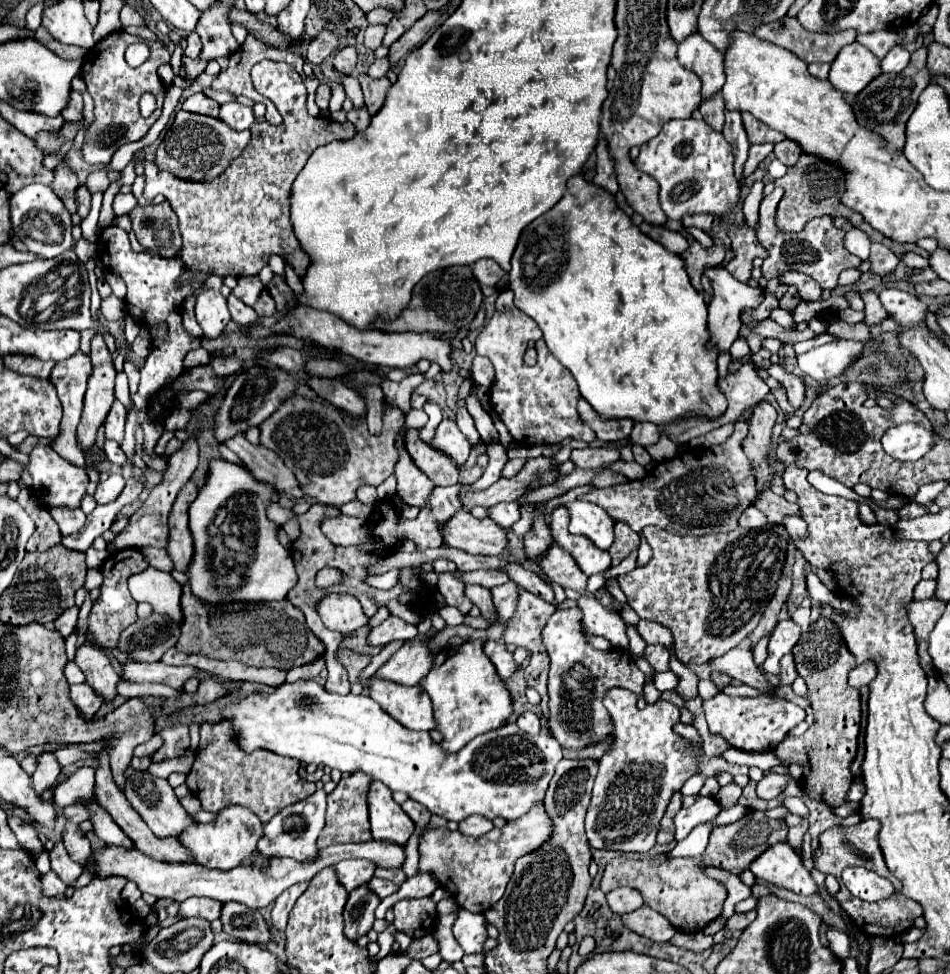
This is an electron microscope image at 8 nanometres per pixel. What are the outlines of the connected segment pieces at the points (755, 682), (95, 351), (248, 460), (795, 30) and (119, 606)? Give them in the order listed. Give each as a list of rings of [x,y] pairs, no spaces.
[[[734,647],[728,653],[724,653],[722,657],[718,657],[716,661],[708,661],[708,667],[712,671],[726,673],[740,683],[746,683],[760,691],[768,691],[770,695],[774,695],[774,691],[776,691],[776,687],[770,685],[766,681],[764,673],[756,667],[756,663],[752,659],[752,651],[748,647]]]
[[[94,335],[90,347],[92,375],[88,379],[88,391],[84,397],[84,411],[78,425],[78,441],[82,449],[92,449],[96,431],[104,423],[112,403],[114,403],[114,365],[100,335]]]
[[[236,433],[232,439],[226,439],[224,445],[232,449],[244,463],[252,469],[252,473],[260,475],[260,481],[272,481],[284,491],[288,497],[302,497],[298,481],[290,469],[286,469],[284,461],[272,449],[262,445],[252,445],[244,433]]]
[[[788,15],[766,25],[758,25],[758,29],[754,29],[754,35],[794,51],[806,63],[816,63],[816,61],[832,63],[838,51],[844,45],[852,43],[856,37],[854,31],[810,33],[808,29],[802,29],[802,25],[798,25],[796,17]]]
[[[124,549],[124,551],[116,551],[108,561],[102,563],[100,573],[104,577],[102,585],[100,585],[100,597],[94,601],[92,611],[88,615],[88,635],[102,647],[114,649],[118,643],[118,635],[122,629],[126,629],[128,625],[132,625],[136,621],[136,601],[130,597],[128,591],[128,577],[134,573],[140,573],[148,567],[148,561],[144,559],[142,551],[138,549]]]

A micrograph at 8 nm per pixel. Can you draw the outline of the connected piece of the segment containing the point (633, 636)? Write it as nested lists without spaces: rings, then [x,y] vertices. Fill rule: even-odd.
[[[626,625],[626,633],[628,633],[628,639],[630,639],[630,653],[632,653],[632,659],[636,661],[636,659],[644,653],[646,641],[640,637],[640,633],[636,631],[634,625]]]

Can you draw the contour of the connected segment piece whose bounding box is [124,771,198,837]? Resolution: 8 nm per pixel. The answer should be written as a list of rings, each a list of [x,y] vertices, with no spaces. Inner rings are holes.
[[[136,771],[134,777],[130,777],[126,781],[124,793],[126,793],[126,799],[140,813],[140,817],[146,821],[146,825],[152,829],[152,833],[158,835],[158,837],[180,837],[180,833],[184,829],[188,829],[190,825],[196,825],[198,823],[182,807],[180,799],[174,795],[174,789],[168,785],[168,781],[166,779],[160,779],[160,777],[154,777],[148,771]]]

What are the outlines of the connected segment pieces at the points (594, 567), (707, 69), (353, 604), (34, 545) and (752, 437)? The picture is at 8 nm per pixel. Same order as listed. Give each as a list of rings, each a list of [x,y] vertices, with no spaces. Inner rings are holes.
[[[558,507],[554,509],[552,517],[550,517],[550,533],[552,539],[564,549],[568,551],[574,561],[578,563],[578,567],[590,577],[594,573],[606,571],[610,567],[610,553],[598,549],[588,537],[582,535],[572,535],[568,531],[568,513],[566,507]]]
[[[692,33],[678,45],[678,61],[702,81],[702,101],[714,97],[724,85],[724,53],[700,33]]]
[[[330,593],[318,603],[318,613],[328,629],[340,631],[342,635],[368,625],[368,617],[362,611],[360,601],[352,595]]]
[[[21,486],[17,502],[35,523],[35,531],[26,545],[26,551],[42,552],[60,543],[60,529],[54,523],[54,519],[48,515],[48,511],[42,509],[42,505],[38,505],[38,497],[32,495],[34,495],[32,489]]]
[[[760,401],[752,409],[750,419],[750,431],[744,441],[744,453],[752,461],[758,481],[758,491],[768,485],[768,481],[774,475],[774,469],[770,467],[770,433],[776,421],[776,409],[768,401]]]

